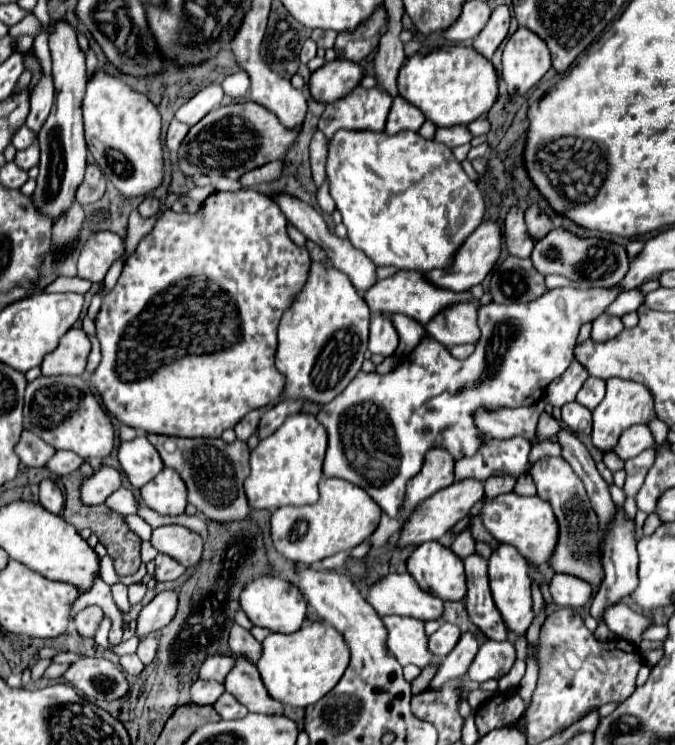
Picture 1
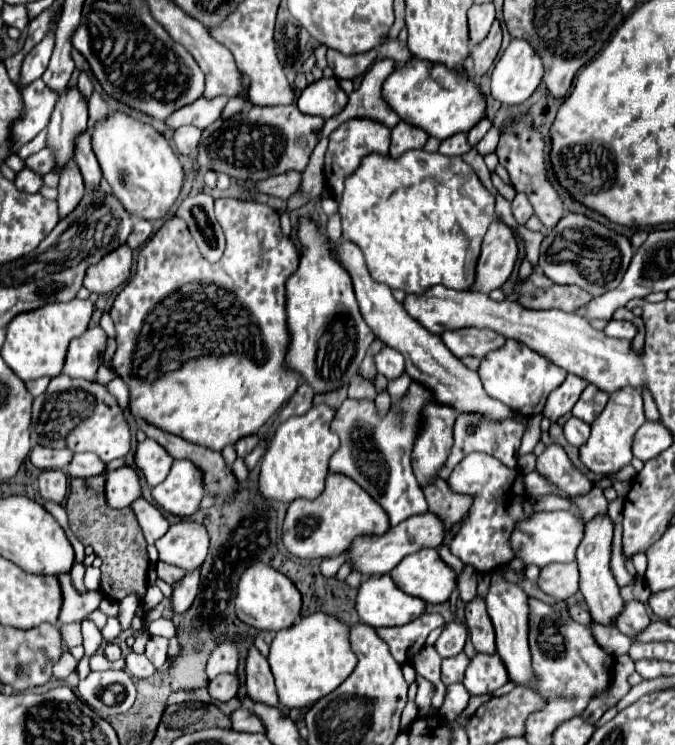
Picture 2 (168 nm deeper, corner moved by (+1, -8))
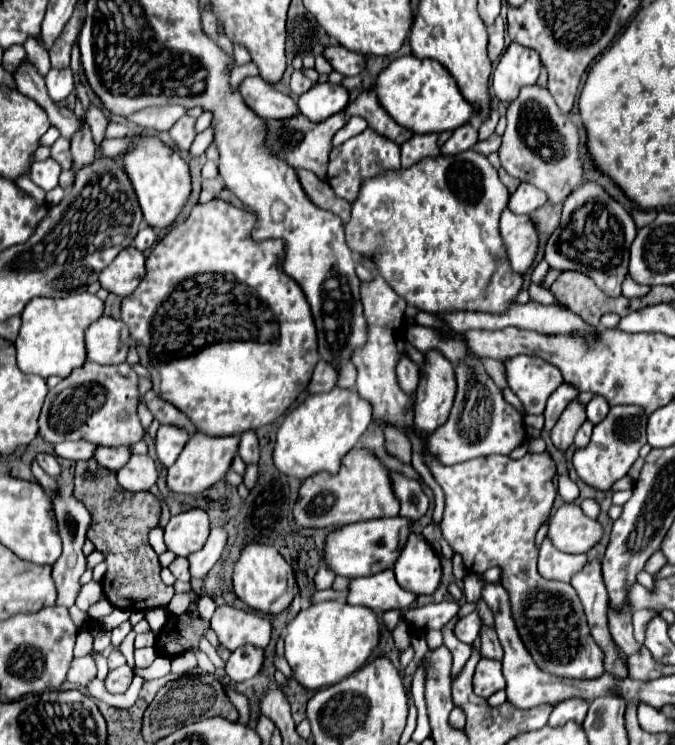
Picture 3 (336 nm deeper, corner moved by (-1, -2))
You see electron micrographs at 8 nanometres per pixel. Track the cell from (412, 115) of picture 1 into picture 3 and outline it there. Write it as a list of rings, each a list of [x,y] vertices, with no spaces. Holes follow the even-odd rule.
[[[414,134],[412,140],[404,142],[400,148],[402,148],[402,168],[410,168],[422,158],[440,154],[438,134]]]

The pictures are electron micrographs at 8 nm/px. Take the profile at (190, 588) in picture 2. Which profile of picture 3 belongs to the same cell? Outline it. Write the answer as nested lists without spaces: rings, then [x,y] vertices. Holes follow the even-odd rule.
[[[214,526],[210,530],[210,536],[208,536],[206,544],[202,546],[202,550],[188,556],[192,578],[202,578],[202,576],[206,576],[210,572],[210,568],[220,560],[222,550],[226,546],[226,540],[228,540],[228,536],[226,536],[224,528]]]

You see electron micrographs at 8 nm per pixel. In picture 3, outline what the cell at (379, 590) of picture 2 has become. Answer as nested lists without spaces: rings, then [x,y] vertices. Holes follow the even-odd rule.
[[[386,570],[378,572],[378,576],[350,580],[346,600],[348,604],[368,606],[372,610],[402,610],[416,600],[416,594],[400,588],[400,584],[396,584],[394,572]]]

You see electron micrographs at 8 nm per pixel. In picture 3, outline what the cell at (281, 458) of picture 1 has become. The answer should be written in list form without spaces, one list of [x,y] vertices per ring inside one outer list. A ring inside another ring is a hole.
[[[336,386],[330,392],[312,394],[284,418],[276,436],[274,464],[282,474],[300,480],[306,480],[308,476],[322,470],[336,474],[340,470],[342,458],[358,444],[370,422],[372,404],[358,396],[354,388]]]

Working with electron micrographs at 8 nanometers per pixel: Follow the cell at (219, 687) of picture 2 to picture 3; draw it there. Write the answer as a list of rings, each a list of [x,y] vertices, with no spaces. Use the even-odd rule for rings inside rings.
[[[242,646],[236,648],[228,662],[226,662],[226,674],[234,682],[244,682],[254,678],[264,664],[264,650],[254,646]]]

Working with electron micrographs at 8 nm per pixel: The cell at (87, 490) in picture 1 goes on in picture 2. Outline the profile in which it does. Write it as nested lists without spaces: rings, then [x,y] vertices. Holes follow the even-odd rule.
[[[122,466],[106,476],[106,502],[114,508],[126,508],[140,498],[140,480],[134,468]]]

